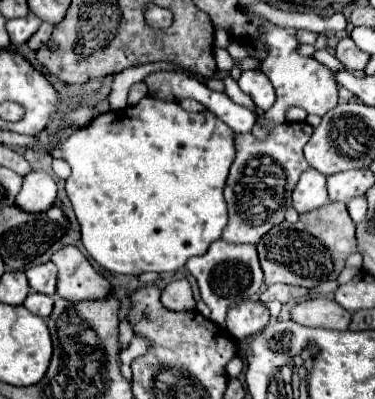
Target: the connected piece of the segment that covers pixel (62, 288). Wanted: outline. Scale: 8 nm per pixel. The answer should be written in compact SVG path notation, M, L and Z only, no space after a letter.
M65 247L51 257L59 269L57 295L71 303L97 301L113 293L111 283L101 277L77 247Z

